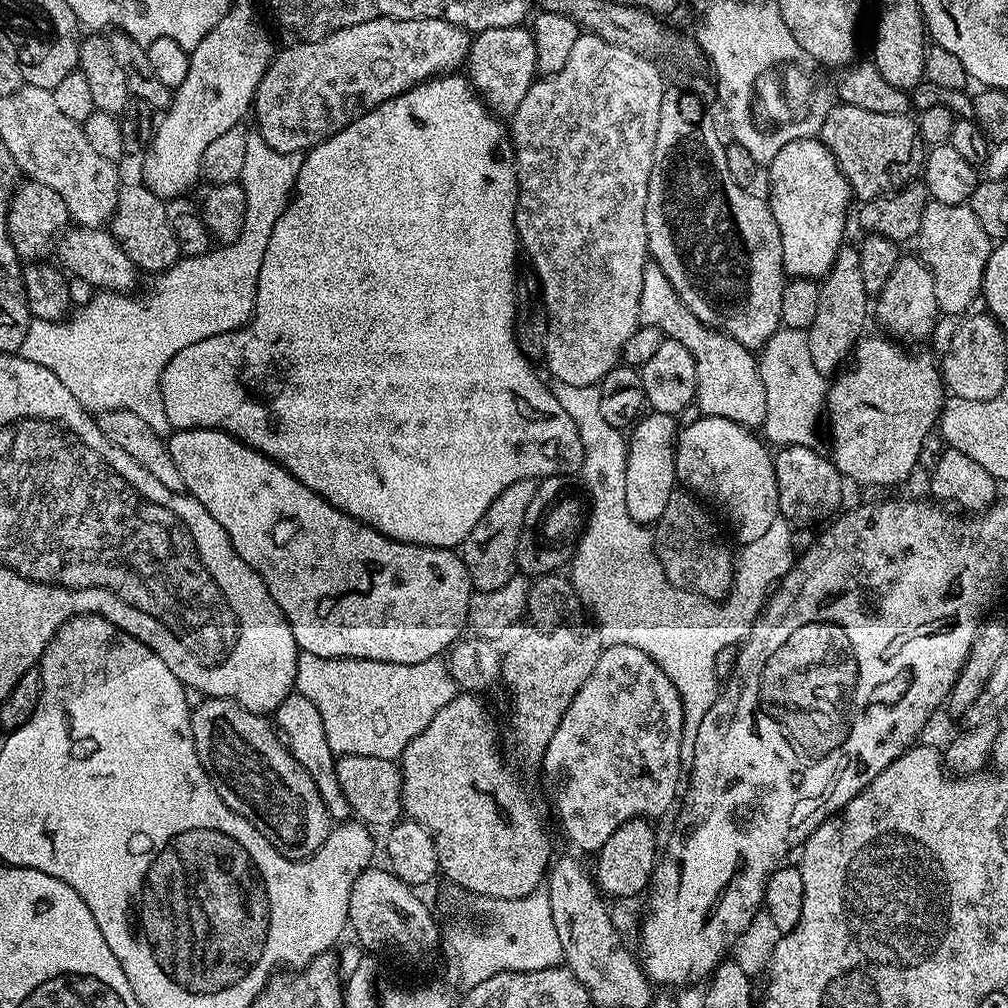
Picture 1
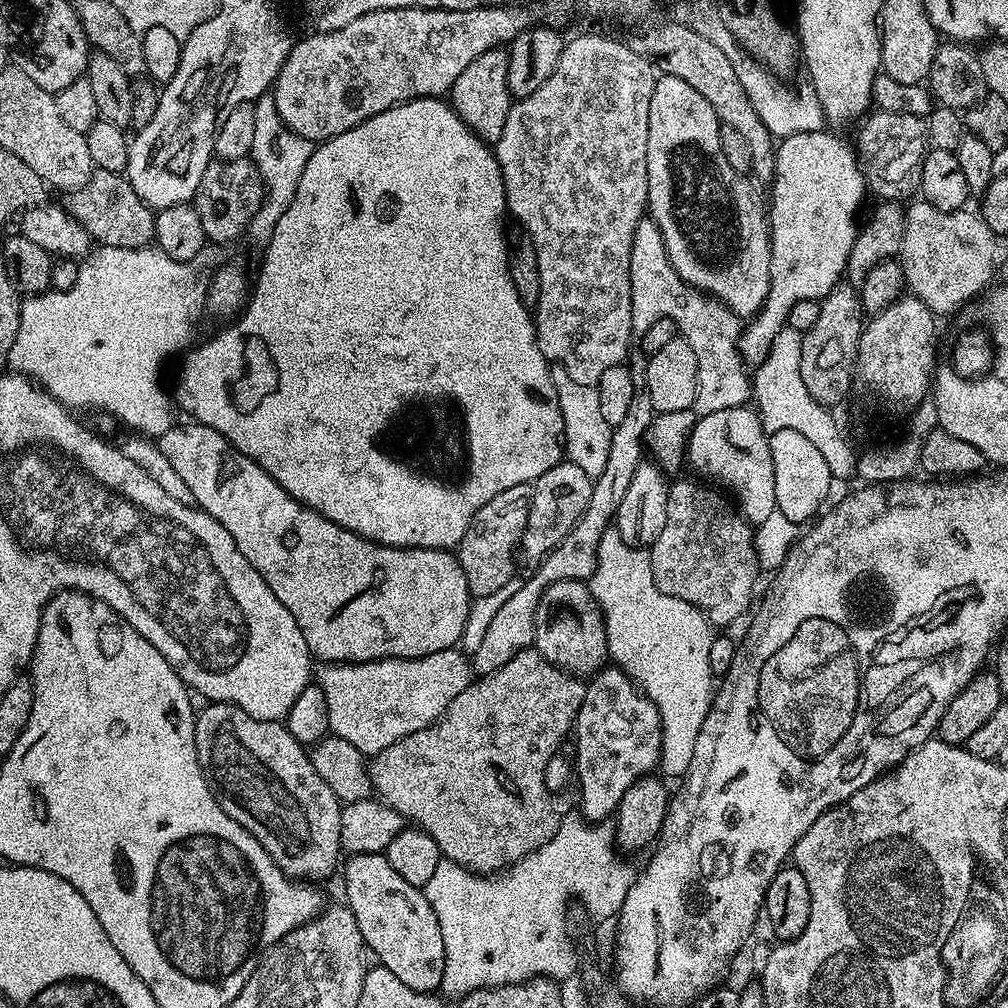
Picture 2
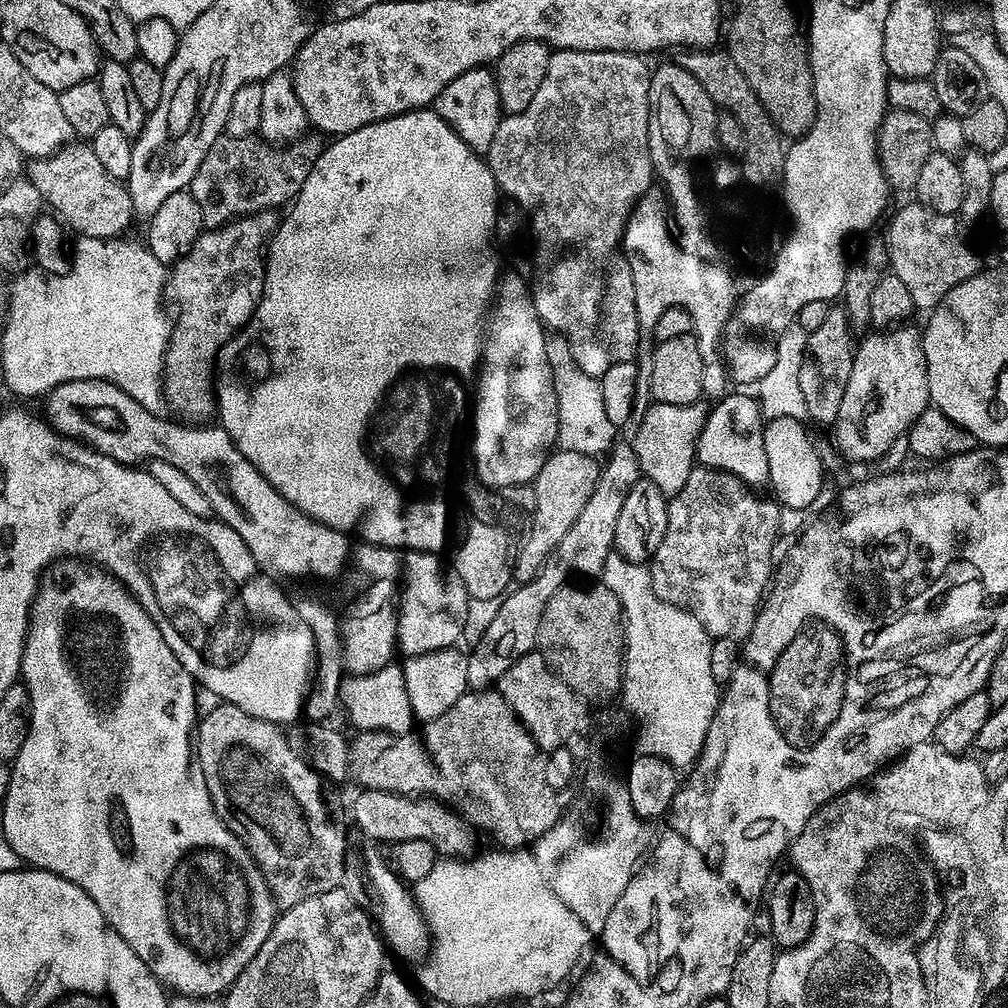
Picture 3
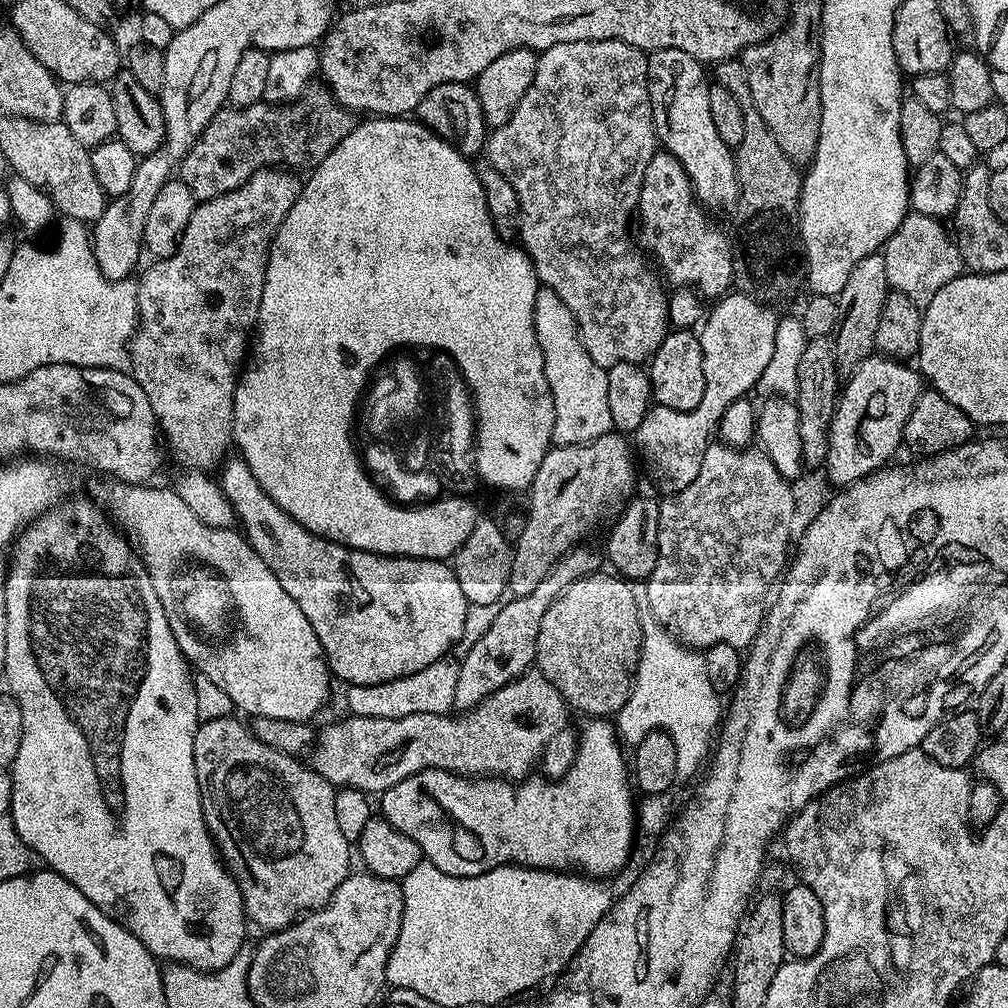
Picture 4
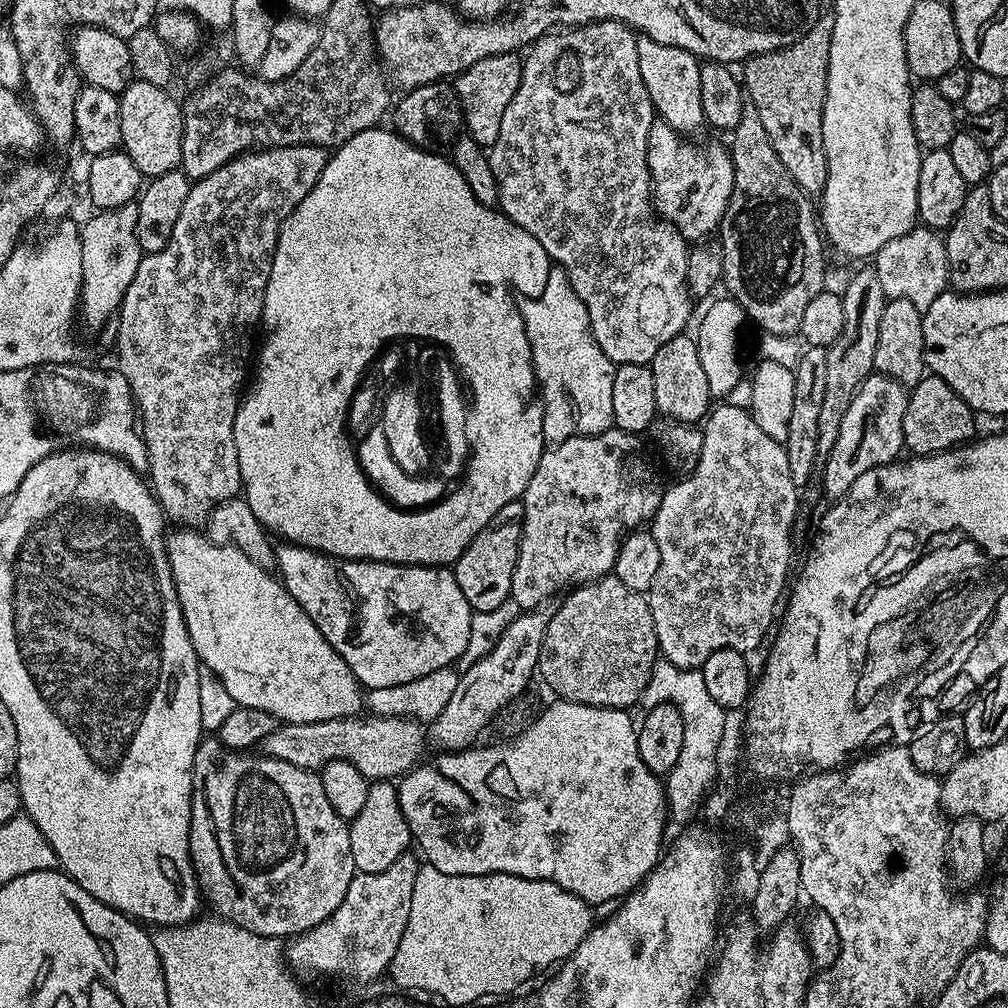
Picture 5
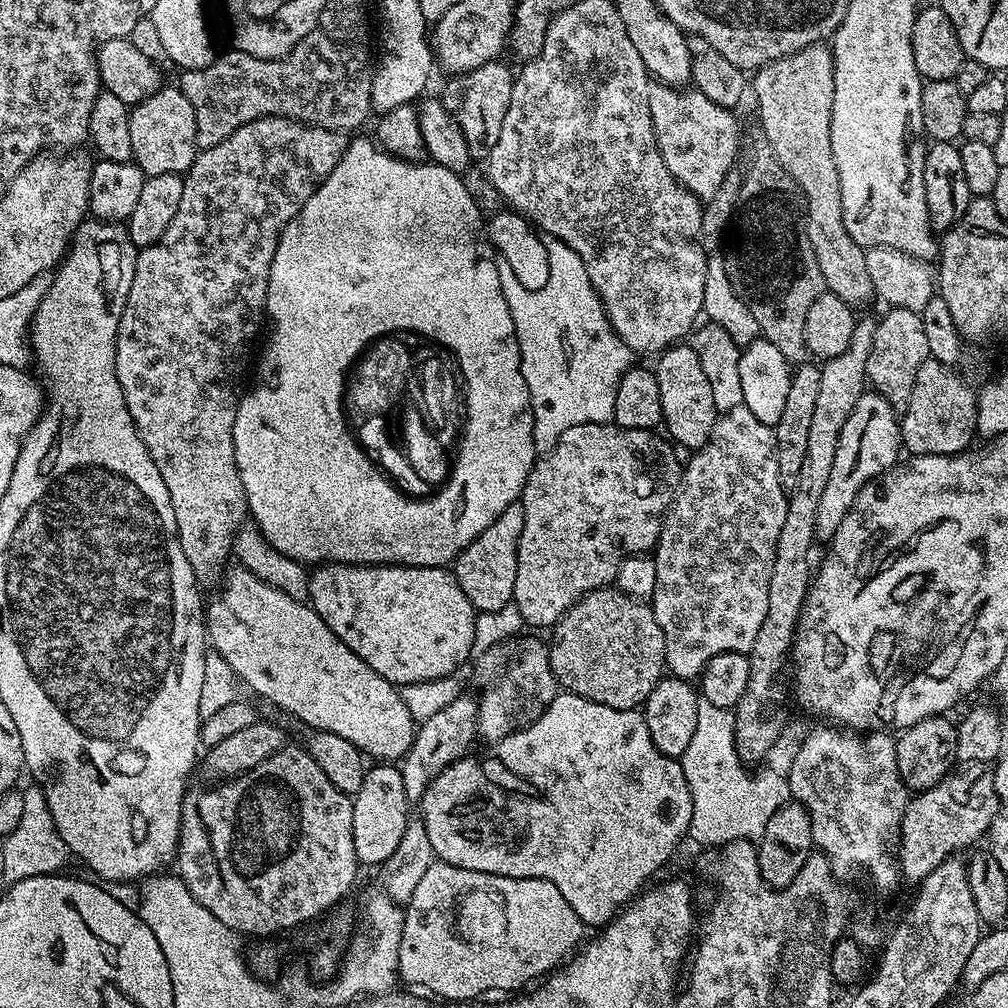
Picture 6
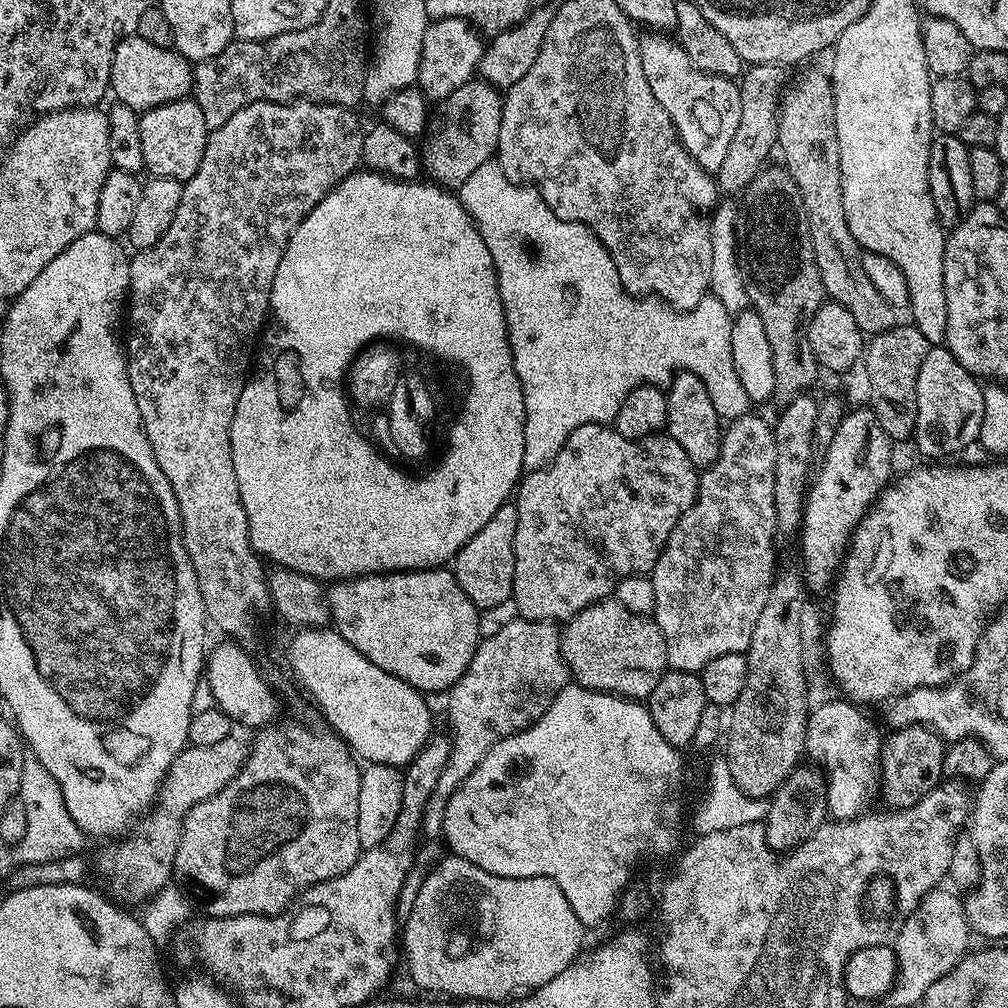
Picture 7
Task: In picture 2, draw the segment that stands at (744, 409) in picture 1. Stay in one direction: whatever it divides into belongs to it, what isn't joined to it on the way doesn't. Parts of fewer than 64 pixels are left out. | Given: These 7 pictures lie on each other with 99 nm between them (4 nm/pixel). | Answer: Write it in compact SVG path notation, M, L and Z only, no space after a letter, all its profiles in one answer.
M650 218L638 222L634 242L630 242L630 282L633 337L644 336L646 330L658 322L658 318L670 318L676 324L679 335L690 342L690 350L694 350L698 358L695 415L701 417L714 414L714 410L745 407L753 395L753 381L740 357L741 317L716 296L692 287L677 274L668 257L662 234Z

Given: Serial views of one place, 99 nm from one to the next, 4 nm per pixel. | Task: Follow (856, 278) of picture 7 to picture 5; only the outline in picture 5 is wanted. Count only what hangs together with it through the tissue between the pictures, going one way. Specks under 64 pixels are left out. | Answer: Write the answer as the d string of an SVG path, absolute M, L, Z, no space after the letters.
M827 19L817 20L816 25L798 42L777 52L753 56L743 65L742 84L747 99L758 106L758 118L770 134L770 146L782 158L782 166L805 190L823 190L826 186L828 163L822 142L822 114L828 85L828 63L832 26Z

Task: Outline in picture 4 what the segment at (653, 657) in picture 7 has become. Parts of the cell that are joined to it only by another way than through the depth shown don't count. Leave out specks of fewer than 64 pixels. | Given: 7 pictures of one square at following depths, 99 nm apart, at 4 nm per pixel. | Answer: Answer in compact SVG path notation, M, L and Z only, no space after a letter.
M593 574L582 578L578 582L574 582L574 586L570 586L570 590L566 590L554 602L554 606L550 606L550 610L546 610L546 615L542 617L542 626L538 630L538 642L536 643L536 663L535 667L540 673L548 679L554 686L554 690L558 690L558 694L562 694L565 704L569 709L585 712L588 718L612 718L616 713L622 710L622 706L626 706L626 702L630 698L630 690L632 683L636 677L636 667L640 661L640 647L642 646L642 638L644 637L644 625L642 623L642 615L640 616L640 608L642 612L642 604L636 601L636 596L632 593L633 585L629 581L615 575Z

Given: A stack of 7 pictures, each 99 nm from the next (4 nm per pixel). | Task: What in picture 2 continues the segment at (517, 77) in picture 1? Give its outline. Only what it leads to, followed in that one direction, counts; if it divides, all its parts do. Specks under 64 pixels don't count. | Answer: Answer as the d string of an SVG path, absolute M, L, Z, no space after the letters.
M503 47L486 50L452 84L450 93L452 108L462 118L462 122L477 138L489 146L495 146L502 138L502 129L506 127L506 114L510 114L514 97L508 90L508 53Z

